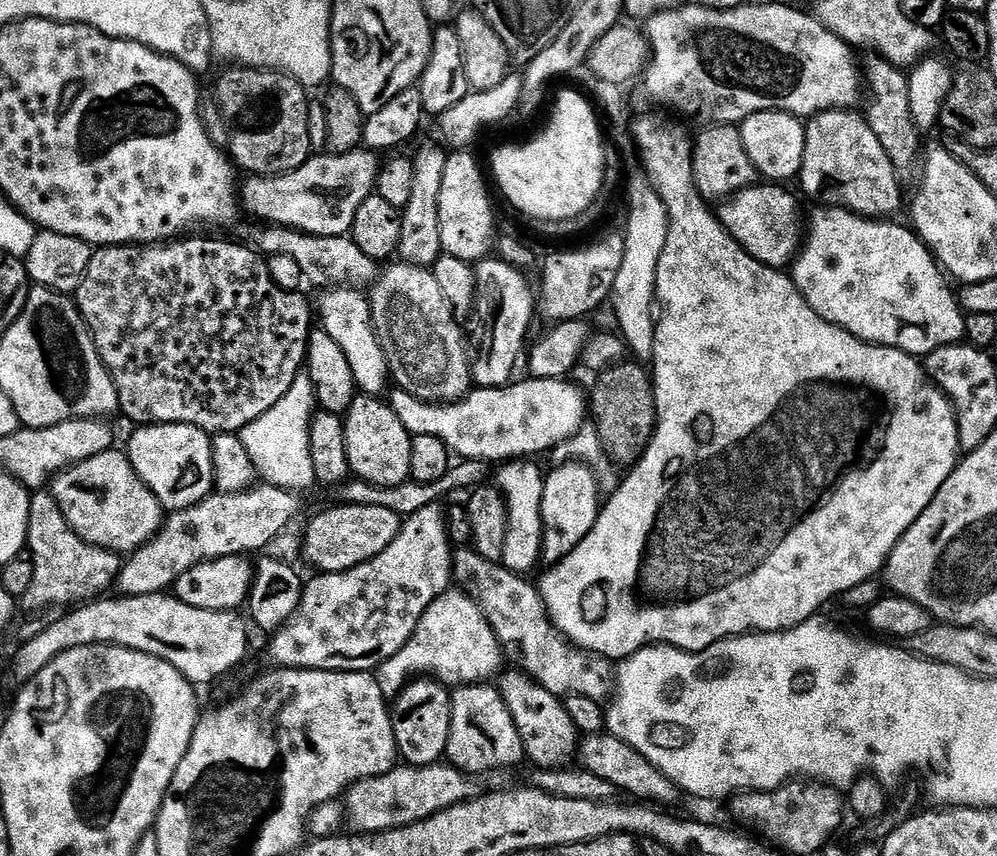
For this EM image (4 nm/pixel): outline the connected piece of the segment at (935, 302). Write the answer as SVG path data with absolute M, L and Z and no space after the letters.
M816 206L812 212L812 225L807 225L806 239L790 268L792 281L796 284L797 290L806 298L806 302L818 313L821 320L836 324L844 328L852 336L857 336L859 340L865 340L868 344L881 344L884 348L897 348L903 352L917 358L927 358L932 352L937 352L939 348L946 348L954 344L961 343L965 339L965 313L961 309L957 293L952 288L953 285L946 279L935 255L928 249L928 245L916 235L911 227L903 228L900 224L892 224L888 218L869 218L860 216L857 212L848 212L844 208L834 208L831 206Z

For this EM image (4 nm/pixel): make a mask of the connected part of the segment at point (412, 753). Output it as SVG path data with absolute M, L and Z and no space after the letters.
M416 678L404 685L399 696L395 697L391 705L392 729L394 730L394 742L399 759L405 765L413 768L425 768L431 764L441 763L445 759L450 738L450 718L454 715L452 692L439 680L431 678Z

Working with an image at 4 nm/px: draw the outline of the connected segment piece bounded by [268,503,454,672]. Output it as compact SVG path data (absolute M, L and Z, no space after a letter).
M439 503L426 506L422 510L418 510L414 515L407 517L401 523L398 538L394 538L394 542L390 542L390 546L386 546L386 550L382 550L382 554L378 554L370 562L354 566L345 572L326 572L323 574L313 575L313 580L303 585L300 593L300 605L296 607L294 615L284 624L280 625L275 632L271 633L270 640L272 645L268 648L268 656L273 660L276 668L313 668L319 672L372 672L379 669L390 658L394 658L394 654L398 654L398 650L402 650L402 646L406 646L406 642L410 642L410 638L414 634L414 630L418 626L418 622L422 618L422 614L426 614L426 610L432 605L440 595L449 591L450 585L453 583L452 574L452 554L454 545L448 539L448 522L446 519L445 509Z

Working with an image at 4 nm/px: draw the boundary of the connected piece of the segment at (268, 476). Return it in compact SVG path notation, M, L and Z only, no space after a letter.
M301 374L294 378L294 386L290 386L290 390L286 390L286 394L282 394L282 398L278 398L278 402L274 402L274 406L262 414L262 418L254 418L254 422L250 422L238 434L250 462L256 468L257 477L263 483L297 494L304 494L307 488L317 487L314 462L310 458L310 422L317 408L314 386L306 374Z

